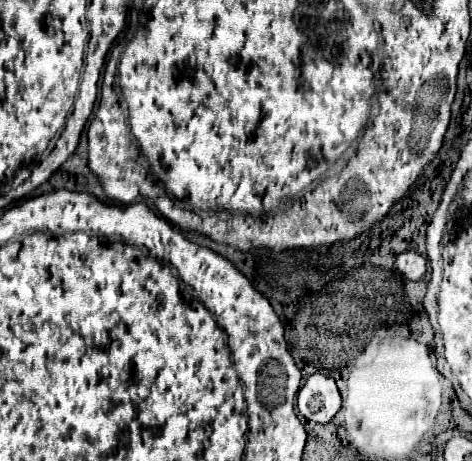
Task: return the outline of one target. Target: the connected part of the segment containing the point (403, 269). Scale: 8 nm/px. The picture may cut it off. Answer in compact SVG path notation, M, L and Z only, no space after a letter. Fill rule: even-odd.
M405 251L401 255L397 255L397 261L395 261L395 267L397 271L403 275L403 279L411 281L411 279L421 279L427 271L427 261L423 255L419 255L417 251Z

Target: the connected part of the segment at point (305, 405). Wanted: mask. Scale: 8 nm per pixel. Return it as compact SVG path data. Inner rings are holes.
M311 375L299 391L299 411L307 421L329 423L341 407L341 395L333 377Z

